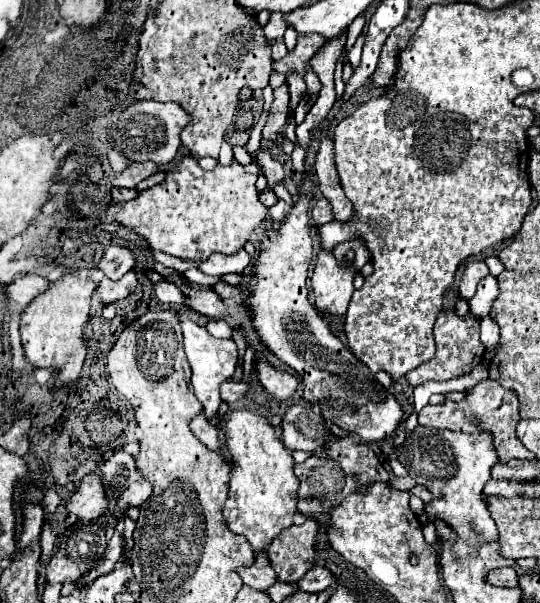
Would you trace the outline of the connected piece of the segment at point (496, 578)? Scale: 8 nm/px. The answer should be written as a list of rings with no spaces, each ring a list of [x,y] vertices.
[[[512,567],[492,569],[486,575],[486,583],[496,585],[496,587],[518,587],[518,573]]]

